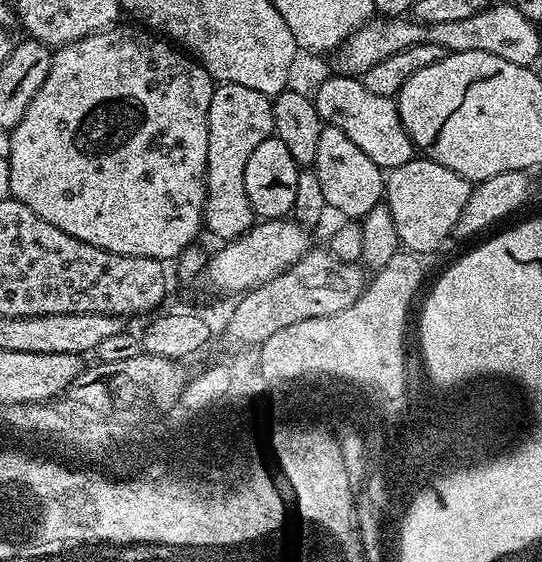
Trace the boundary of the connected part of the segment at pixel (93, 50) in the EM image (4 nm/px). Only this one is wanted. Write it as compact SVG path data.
M113 26L107 28L105 32L95 32L78 42L59 45L53 51L50 74L46 78L46 82L42 82L42 90L38 90L38 94L34 94L34 102L30 102L26 114L22 116L22 122L18 122L18 126L11 129L10 154L6 159L6 165L8 165L8 188L12 191L9 193L11 199L30 206L30 210L34 210L34 214L38 214L38 218L50 222L50 226L58 226L58 230L62 230L82 242L90 242L90 246L98 246L102 250L110 250L114 254L126 254L127 256L137 256L138 258L154 258L161 262L169 262L168 260L171 260L172 262L183 255L189 248L193 247L197 243L195 241L196 235L202 232L202 225L204 223L204 199L208 193L204 185L204 175L206 174L206 146L208 145L208 107L210 106L214 81L211 74L199 62L193 59L191 55L177 50L167 39L161 38L151 31L141 30L139 27L136 27L137 29L120 27Z

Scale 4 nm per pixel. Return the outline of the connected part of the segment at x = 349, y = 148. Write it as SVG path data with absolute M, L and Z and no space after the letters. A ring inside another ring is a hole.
M326 126L318 138L318 154L314 171L318 178L318 183L322 186L322 198L326 198L328 208L331 211L341 212L344 218L363 218L374 210L386 196L386 176L385 173L342 130Z

